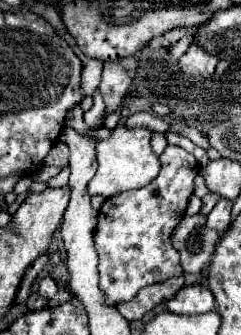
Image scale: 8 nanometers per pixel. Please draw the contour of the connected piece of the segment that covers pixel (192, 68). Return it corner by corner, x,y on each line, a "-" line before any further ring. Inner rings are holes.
191,43
191,47
187,49
187,53
179,59
183,73
191,75
191,77
207,77
215,71
219,59
215,55
209,55
201,45

